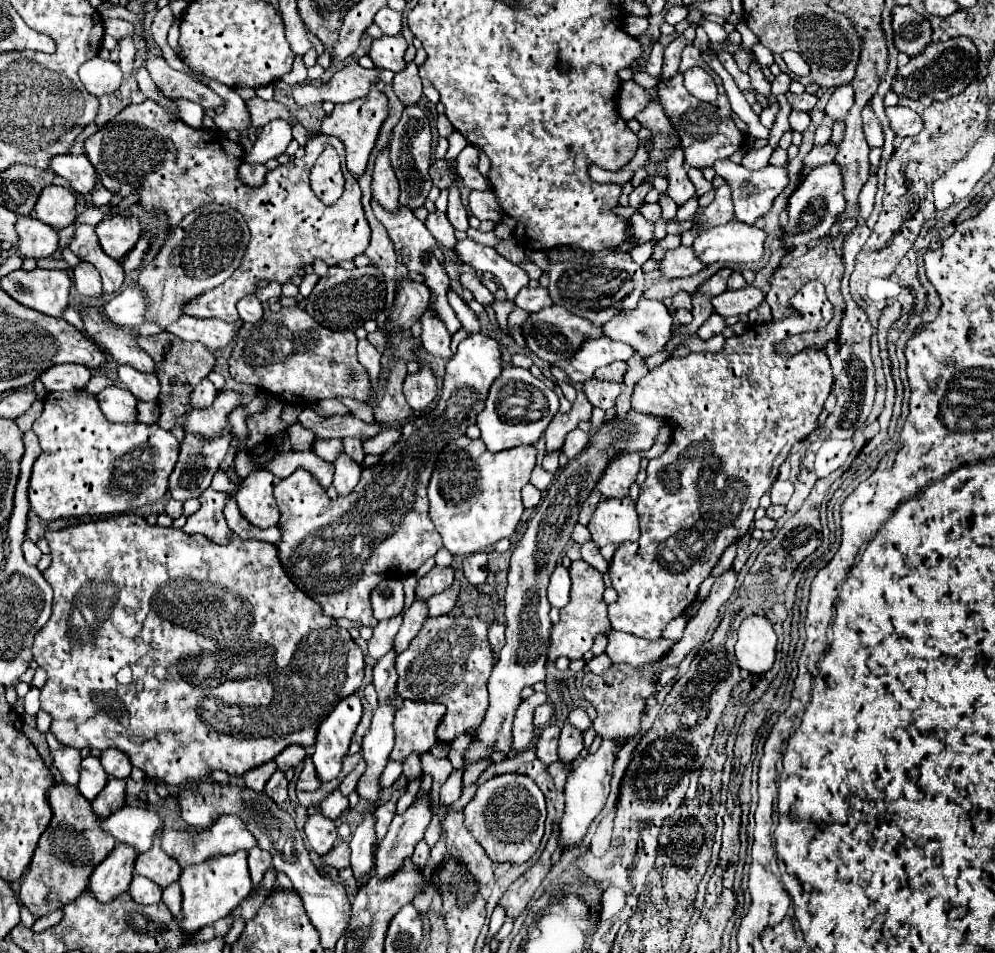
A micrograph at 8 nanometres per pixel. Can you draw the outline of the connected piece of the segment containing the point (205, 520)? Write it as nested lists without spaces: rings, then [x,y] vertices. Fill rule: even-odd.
[[[206,489],[206,491],[202,491],[202,495],[198,499],[200,499],[202,507],[194,515],[188,517],[182,531],[188,533],[188,535],[200,533],[206,539],[210,539],[212,543],[226,545],[234,537],[234,533],[230,531],[230,527],[226,525],[224,515],[222,515],[226,493]]]

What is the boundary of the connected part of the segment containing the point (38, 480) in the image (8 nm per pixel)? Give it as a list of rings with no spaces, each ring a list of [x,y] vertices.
[[[86,389],[48,393],[44,397],[44,411],[34,421],[32,431],[38,435],[42,453],[32,465],[28,499],[36,515],[44,521],[80,515],[112,517],[154,503],[166,493],[168,477],[180,453],[180,443],[176,441],[176,437],[170,431],[158,427],[156,423],[108,423],[108,419],[100,411],[96,395],[88,393]]]

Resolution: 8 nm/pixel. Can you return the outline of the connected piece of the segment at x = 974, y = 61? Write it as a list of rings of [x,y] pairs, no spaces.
[[[968,37],[948,39],[944,43],[930,43],[920,55],[912,57],[904,67],[898,69],[892,91],[908,99],[930,97],[934,101],[946,101],[952,95],[958,95],[978,73],[978,51]]]

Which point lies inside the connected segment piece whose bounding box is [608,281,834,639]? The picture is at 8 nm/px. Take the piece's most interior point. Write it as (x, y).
(733, 414)

